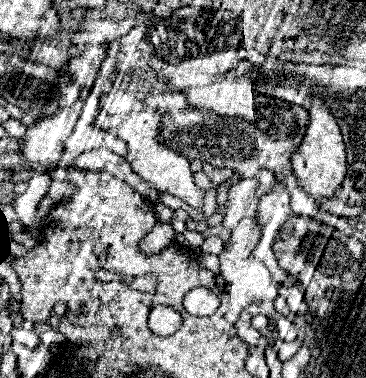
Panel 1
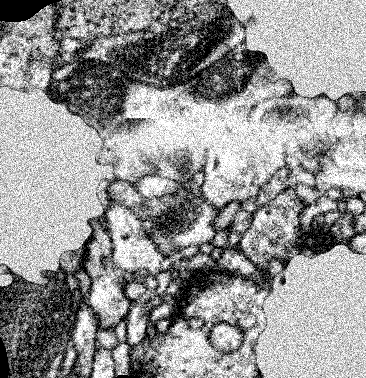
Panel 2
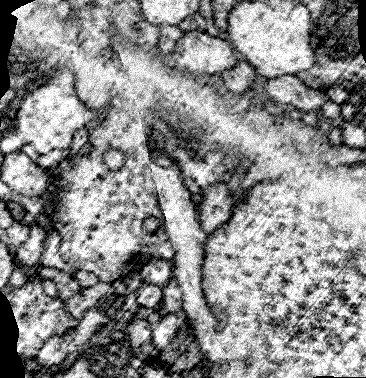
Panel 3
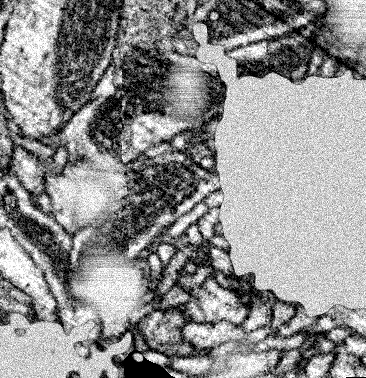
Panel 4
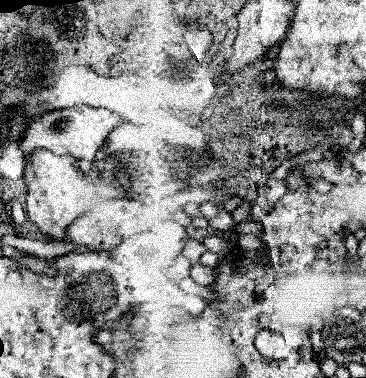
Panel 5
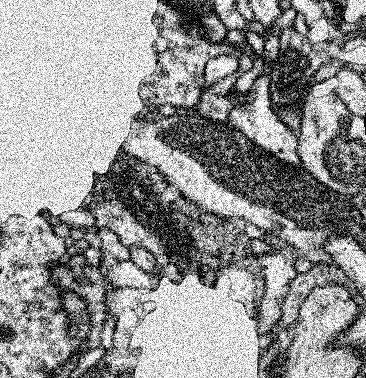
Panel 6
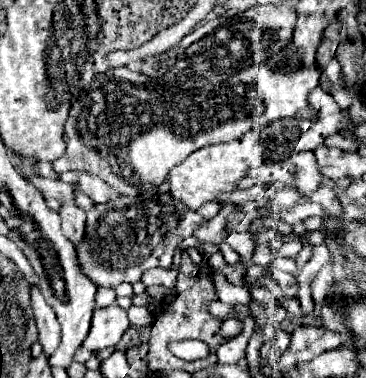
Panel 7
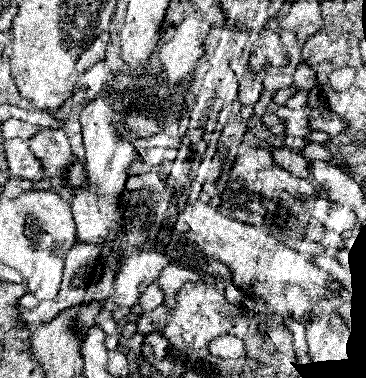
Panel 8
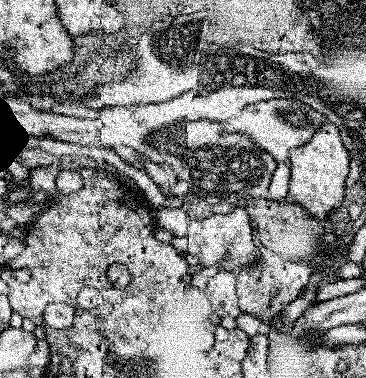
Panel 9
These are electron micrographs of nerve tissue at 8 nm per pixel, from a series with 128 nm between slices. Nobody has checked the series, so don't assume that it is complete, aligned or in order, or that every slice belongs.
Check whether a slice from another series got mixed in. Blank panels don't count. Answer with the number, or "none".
3

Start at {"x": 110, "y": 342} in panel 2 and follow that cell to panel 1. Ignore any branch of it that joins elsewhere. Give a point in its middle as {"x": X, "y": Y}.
{"x": 285, "y": 351}

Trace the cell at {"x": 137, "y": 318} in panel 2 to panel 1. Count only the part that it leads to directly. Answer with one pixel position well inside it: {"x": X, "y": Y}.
{"x": 255, "y": 364}

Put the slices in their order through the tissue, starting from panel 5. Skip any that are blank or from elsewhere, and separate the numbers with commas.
5, 9, 1, 2, 7, 4, 8, 6

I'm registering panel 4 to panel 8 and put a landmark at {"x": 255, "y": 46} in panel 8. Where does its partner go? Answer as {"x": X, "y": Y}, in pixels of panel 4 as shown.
{"x": 264, "y": 39}

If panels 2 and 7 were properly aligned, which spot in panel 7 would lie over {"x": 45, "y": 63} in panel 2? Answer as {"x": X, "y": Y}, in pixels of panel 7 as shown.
{"x": 65, "y": 76}

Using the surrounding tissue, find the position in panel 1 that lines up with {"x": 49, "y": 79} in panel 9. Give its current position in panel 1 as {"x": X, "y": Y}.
{"x": 50, "y": 74}

